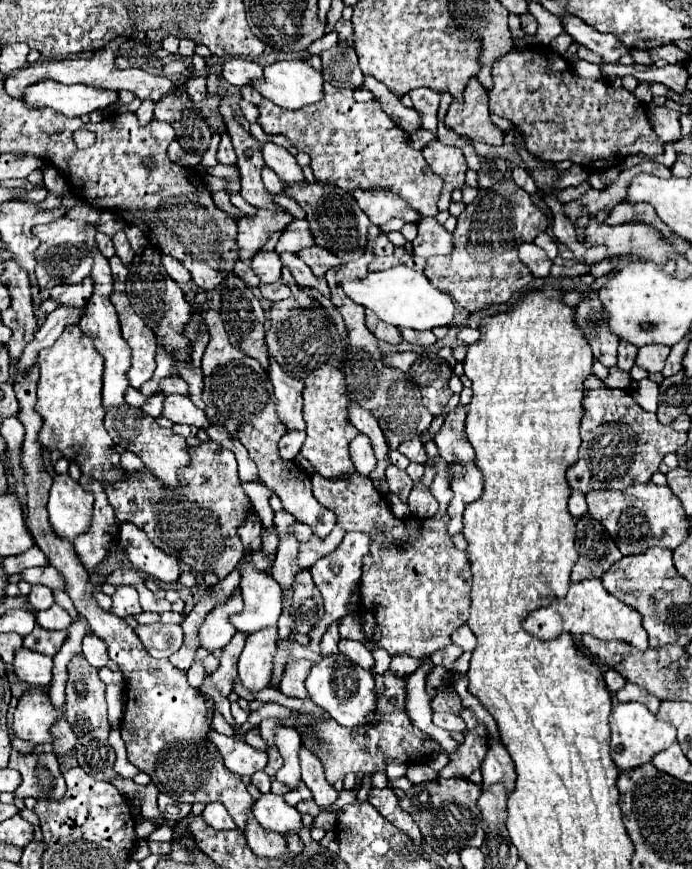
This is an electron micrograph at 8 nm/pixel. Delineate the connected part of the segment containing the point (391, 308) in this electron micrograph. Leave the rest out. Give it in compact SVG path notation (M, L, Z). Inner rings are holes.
M397 265L385 271L369 273L365 279L359 281L345 279L341 281L341 287L353 303L371 309L381 321L395 327L409 327L417 331L449 327L455 315L455 305L451 295L435 289L423 273L417 273L407 265Z

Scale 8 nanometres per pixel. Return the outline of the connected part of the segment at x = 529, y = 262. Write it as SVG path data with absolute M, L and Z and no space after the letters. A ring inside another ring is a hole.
M523 243L519 247L519 259L531 269L531 273L537 279L545 279L549 277L549 269L551 269L551 259L547 257L547 253L537 247L535 243Z

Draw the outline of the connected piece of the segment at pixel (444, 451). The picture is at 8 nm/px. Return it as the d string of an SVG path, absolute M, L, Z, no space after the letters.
M457 407L445 417L441 431L435 435L439 455L451 465L453 473L461 473L463 463L475 459L475 451L465 437L465 417L467 407Z

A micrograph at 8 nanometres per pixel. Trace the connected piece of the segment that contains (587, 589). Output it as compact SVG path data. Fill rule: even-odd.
M585 579L579 583L571 583L565 599L555 599L551 605L531 611L523 623L523 629L543 641L555 639L561 633L571 633L575 637L589 633L599 639L625 641L641 651L645 651L649 647L647 633L641 623L641 613L637 613L635 609L631 609L629 605L619 601L617 597L609 595L609 591L605 591L601 579Z

